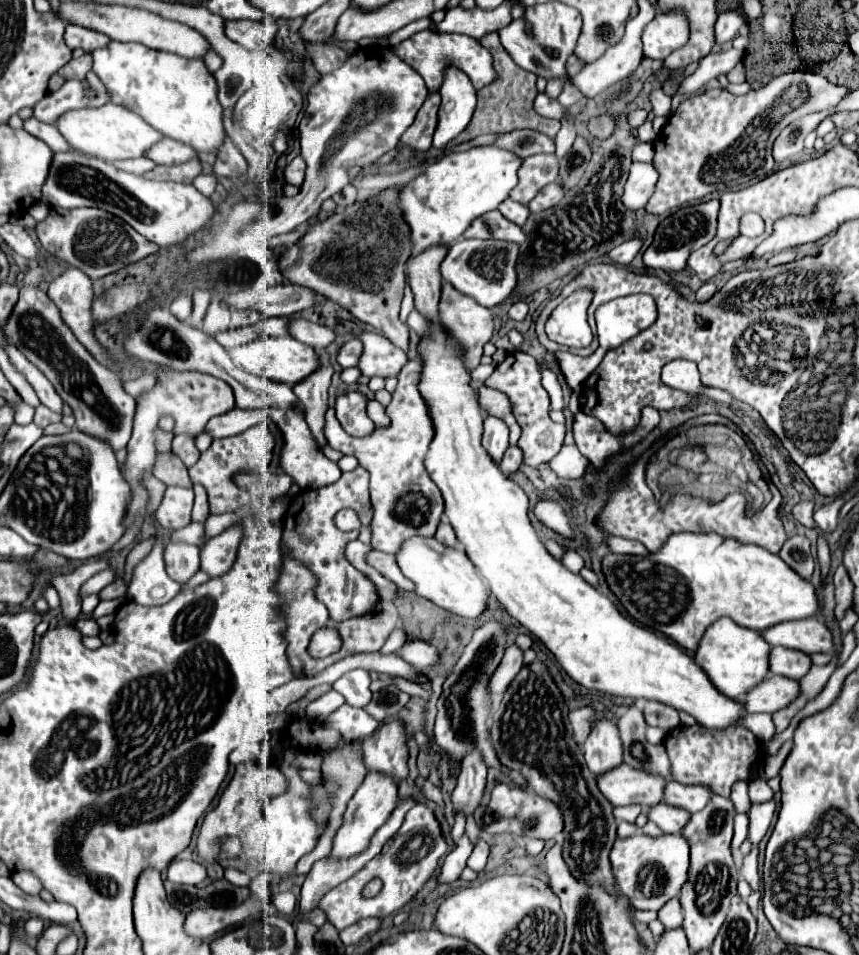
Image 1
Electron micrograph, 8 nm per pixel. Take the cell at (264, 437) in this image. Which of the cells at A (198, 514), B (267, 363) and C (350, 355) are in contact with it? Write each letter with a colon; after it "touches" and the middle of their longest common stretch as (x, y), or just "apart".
A: touches (200, 484)
B: apart
C: apart

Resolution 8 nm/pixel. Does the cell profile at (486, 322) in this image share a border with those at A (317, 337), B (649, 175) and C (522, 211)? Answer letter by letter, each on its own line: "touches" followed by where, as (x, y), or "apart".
A: apart
B: apart
C: apart

